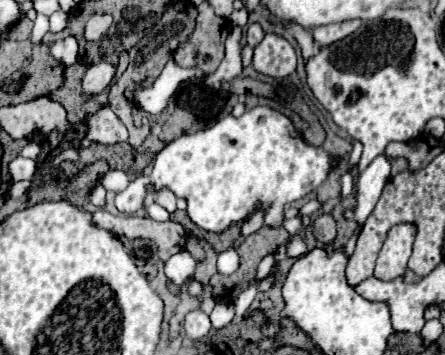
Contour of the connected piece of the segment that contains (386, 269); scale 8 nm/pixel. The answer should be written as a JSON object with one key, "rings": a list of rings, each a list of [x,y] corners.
{"rings":[[[398,224],[388,232],[388,238],[378,254],[374,276],[380,280],[394,280],[404,276],[408,258],[412,254],[412,244],[416,238],[414,224]]]}

